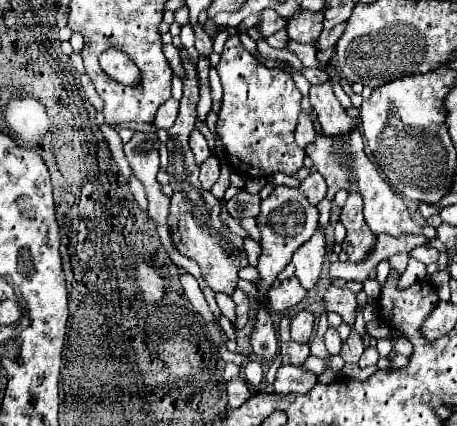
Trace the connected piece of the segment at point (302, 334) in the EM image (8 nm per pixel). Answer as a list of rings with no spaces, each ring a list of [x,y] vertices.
[[[299,311],[291,319],[291,339],[297,343],[307,343],[313,335],[313,313]]]

